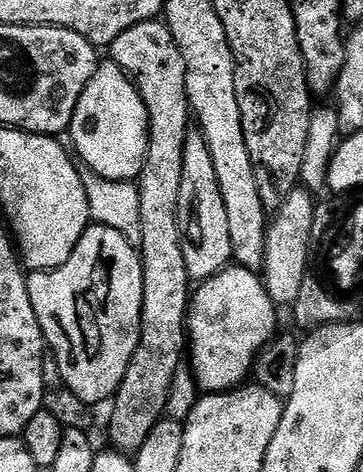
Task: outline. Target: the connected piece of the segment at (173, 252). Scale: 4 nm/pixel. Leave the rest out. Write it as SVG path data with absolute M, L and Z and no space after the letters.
M164 20L144 21L135 27L131 27L127 31L123 31L123 35L119 35L119 39L115 39L111 46L112 64L115 64L129 77L134 87L139 91L139 95L146 107L146 113L149 116L149 142L147 143L147 151L143 159L143 171L137 177L135 182L139 197L139 215L141 216L142 227L142 245L139 248L141 254L141 266L143 267L143 311L141 312L141 334L139 335L139 347L135 347L135 355L131 359L131 363L127 367L127 375L123 375L123 383L117 388L117 395L113 398L115 403L115 411L111 418L108 444L116 449L118 453L126 455L135 455L139 451L139 447L143 447L147 435L151 435L151 427L155 427L155 423L162 420L166 416L167 406L169 404L169 394L172 393L177 374L182 368L181 357L183 361L183 346L187 341L187 314L189 312L189 303L191 300L191 282L187 275L186 264L183 263L183 247L181 246L181 232L177 226L177 204L179 203L179 183L183 179L183 143L185 136L190 130L191 110L189 100L187 99L187 91L185 90L185 68L183 67L183 59L179 55L179 47L173 42L171 31L165 25Z

